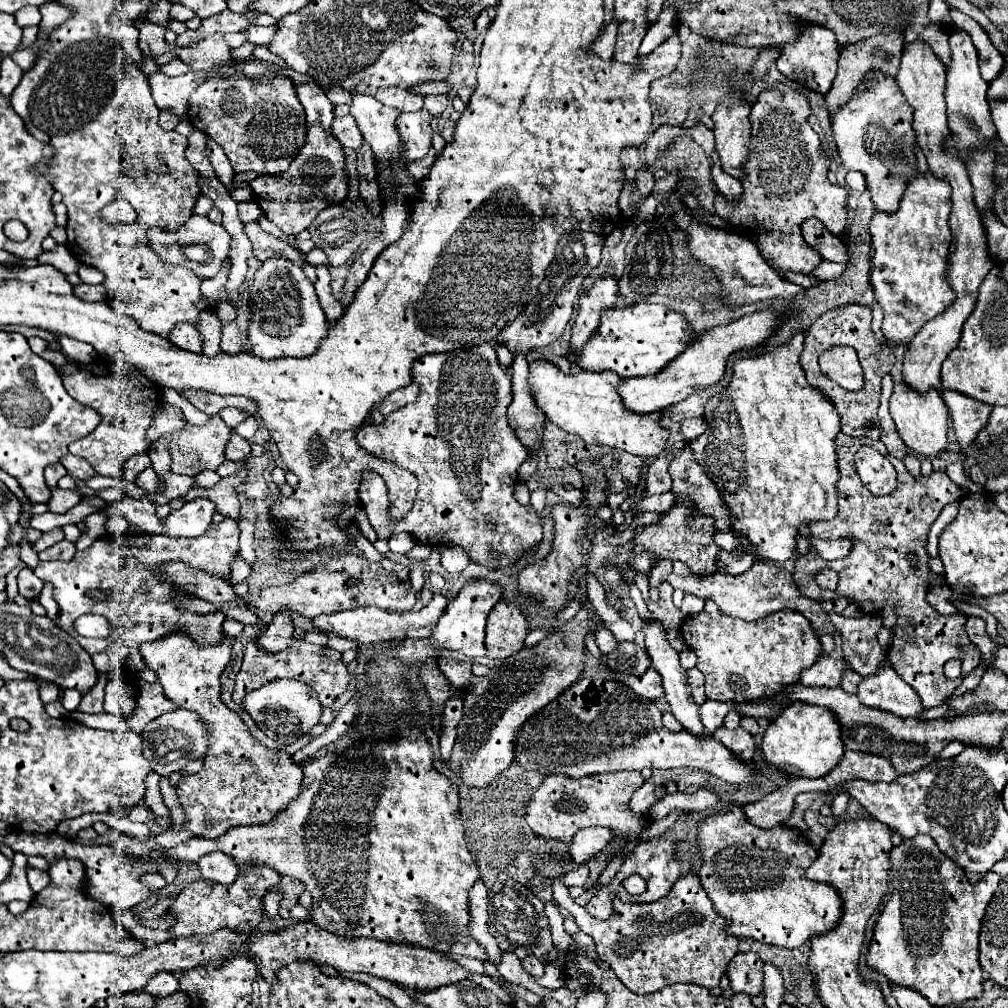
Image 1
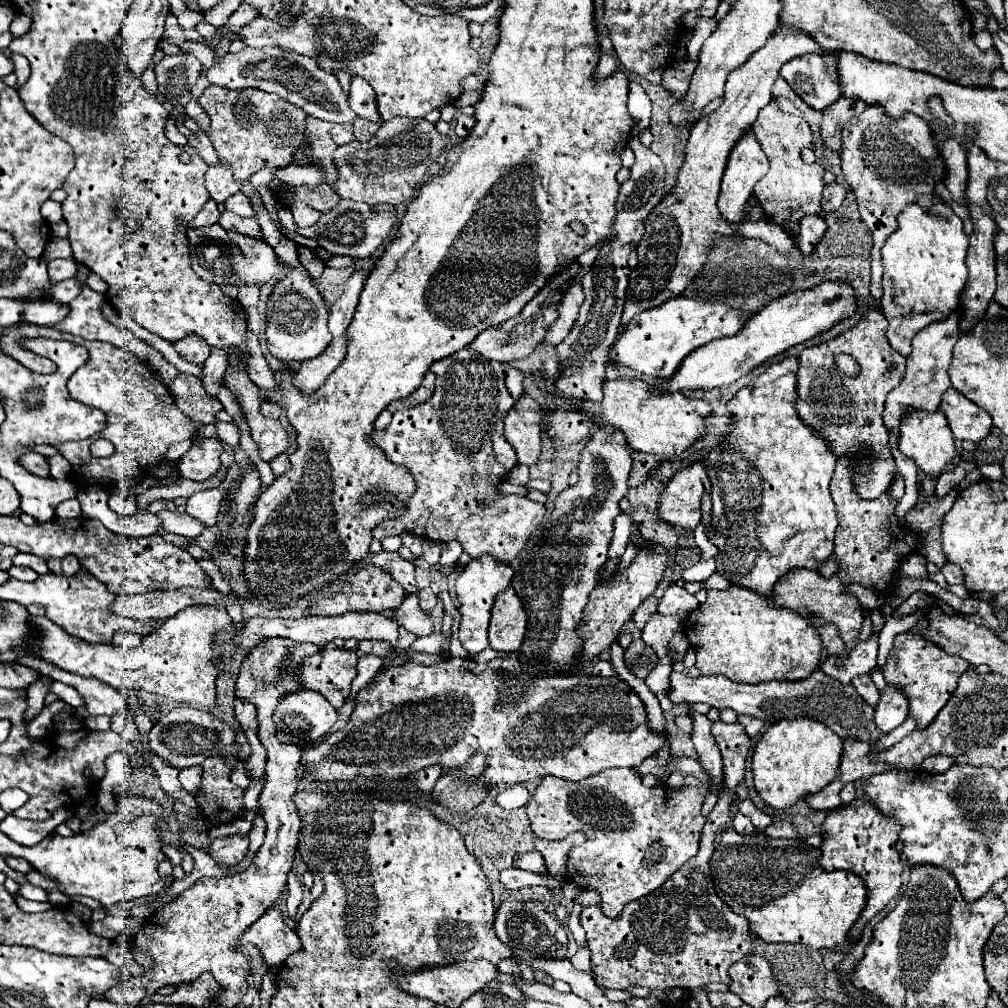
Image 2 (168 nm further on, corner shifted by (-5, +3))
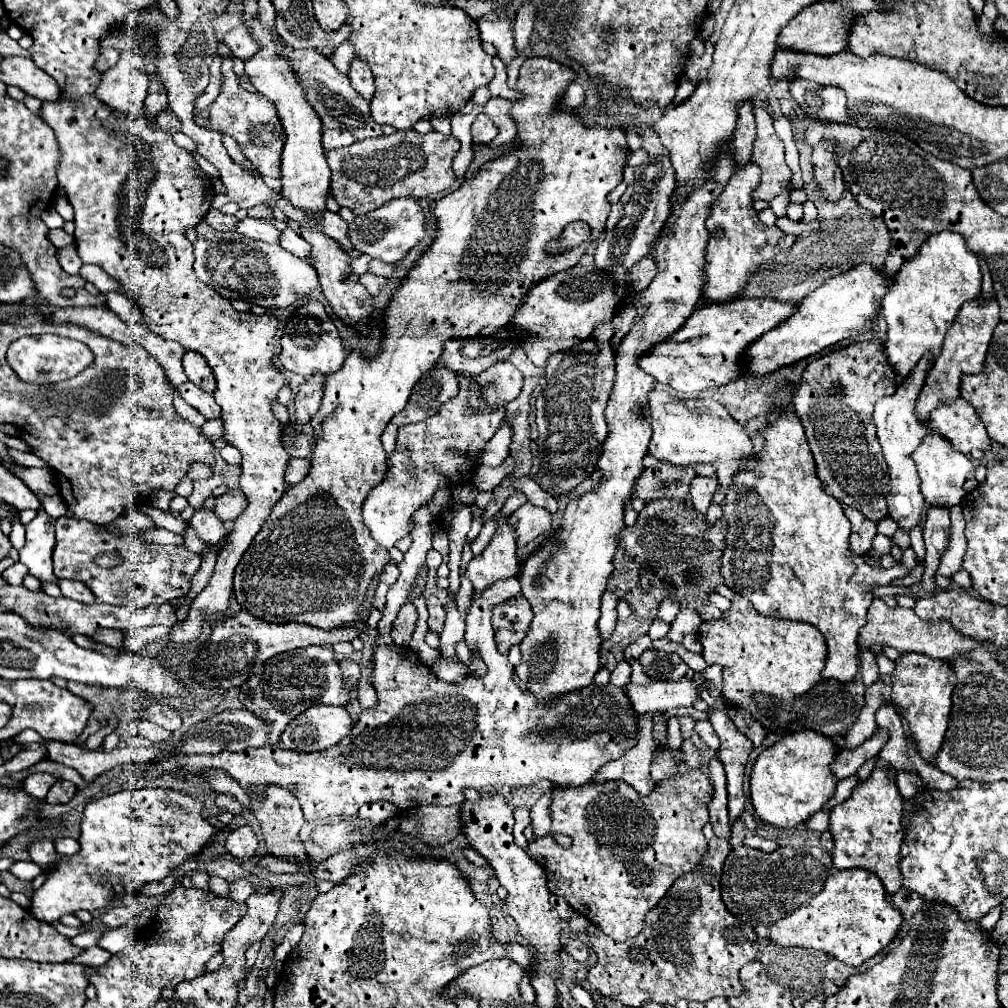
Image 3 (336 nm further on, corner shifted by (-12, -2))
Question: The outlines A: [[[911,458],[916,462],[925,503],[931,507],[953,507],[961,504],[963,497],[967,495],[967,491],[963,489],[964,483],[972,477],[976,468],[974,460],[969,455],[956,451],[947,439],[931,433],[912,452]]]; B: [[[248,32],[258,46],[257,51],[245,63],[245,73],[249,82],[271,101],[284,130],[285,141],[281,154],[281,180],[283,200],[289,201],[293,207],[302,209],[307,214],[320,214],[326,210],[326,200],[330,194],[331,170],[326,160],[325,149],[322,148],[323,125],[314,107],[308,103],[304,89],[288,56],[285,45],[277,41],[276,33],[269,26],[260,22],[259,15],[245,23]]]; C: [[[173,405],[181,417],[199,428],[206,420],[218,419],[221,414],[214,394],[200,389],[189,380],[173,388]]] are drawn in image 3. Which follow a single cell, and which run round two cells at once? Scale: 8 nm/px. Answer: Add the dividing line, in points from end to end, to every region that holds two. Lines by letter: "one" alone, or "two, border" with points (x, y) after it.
A: one
B: one
C: two, border (176, 387), (179, 396), (207, 419)

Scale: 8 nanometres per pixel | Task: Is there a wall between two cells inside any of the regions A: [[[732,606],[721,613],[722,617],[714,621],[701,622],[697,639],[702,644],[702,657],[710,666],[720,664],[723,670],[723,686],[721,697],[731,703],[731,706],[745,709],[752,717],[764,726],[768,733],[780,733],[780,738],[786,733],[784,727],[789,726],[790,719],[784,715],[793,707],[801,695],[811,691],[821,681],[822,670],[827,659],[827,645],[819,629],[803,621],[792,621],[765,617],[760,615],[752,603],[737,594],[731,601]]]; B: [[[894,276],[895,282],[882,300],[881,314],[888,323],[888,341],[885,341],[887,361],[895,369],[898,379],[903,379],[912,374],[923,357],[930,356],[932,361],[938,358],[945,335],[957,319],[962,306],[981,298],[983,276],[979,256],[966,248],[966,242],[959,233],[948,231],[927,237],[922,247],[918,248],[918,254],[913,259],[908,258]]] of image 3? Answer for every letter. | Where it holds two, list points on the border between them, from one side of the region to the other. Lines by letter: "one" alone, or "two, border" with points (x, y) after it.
A: one
B: one

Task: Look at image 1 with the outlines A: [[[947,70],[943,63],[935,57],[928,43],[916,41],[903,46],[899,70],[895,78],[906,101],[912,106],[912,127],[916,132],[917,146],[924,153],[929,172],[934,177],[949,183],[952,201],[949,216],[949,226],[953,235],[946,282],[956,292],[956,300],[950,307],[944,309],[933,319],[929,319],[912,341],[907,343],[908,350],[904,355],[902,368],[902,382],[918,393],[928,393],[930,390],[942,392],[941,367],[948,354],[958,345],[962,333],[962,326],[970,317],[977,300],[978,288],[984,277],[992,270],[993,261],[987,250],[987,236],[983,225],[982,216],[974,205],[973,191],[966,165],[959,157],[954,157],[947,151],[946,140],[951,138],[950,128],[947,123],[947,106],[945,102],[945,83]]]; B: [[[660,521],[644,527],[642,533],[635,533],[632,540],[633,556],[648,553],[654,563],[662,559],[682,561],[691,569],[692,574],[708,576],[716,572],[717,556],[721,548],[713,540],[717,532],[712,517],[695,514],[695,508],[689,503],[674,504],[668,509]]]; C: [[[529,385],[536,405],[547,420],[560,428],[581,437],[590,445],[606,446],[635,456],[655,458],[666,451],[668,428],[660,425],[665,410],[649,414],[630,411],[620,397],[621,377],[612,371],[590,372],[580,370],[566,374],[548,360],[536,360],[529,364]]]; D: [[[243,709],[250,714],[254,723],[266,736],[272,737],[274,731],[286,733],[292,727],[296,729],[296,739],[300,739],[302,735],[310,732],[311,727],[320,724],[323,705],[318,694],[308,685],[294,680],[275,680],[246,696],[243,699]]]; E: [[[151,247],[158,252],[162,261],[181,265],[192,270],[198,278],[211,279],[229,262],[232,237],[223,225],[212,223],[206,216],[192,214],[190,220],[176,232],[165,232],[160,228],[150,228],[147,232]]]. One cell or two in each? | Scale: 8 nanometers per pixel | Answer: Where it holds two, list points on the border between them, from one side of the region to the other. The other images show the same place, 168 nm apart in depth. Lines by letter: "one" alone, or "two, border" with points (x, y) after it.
A: one
B: one
C: one
D: one
E: one

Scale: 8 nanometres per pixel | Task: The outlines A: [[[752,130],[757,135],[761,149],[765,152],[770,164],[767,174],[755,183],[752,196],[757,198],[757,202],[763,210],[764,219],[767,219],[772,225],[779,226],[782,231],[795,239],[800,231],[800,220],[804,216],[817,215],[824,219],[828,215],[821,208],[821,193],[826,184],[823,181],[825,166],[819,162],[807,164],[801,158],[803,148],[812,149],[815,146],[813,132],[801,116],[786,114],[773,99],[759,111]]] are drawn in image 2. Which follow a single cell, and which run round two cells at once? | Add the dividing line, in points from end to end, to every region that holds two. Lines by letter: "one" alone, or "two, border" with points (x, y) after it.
A: one

